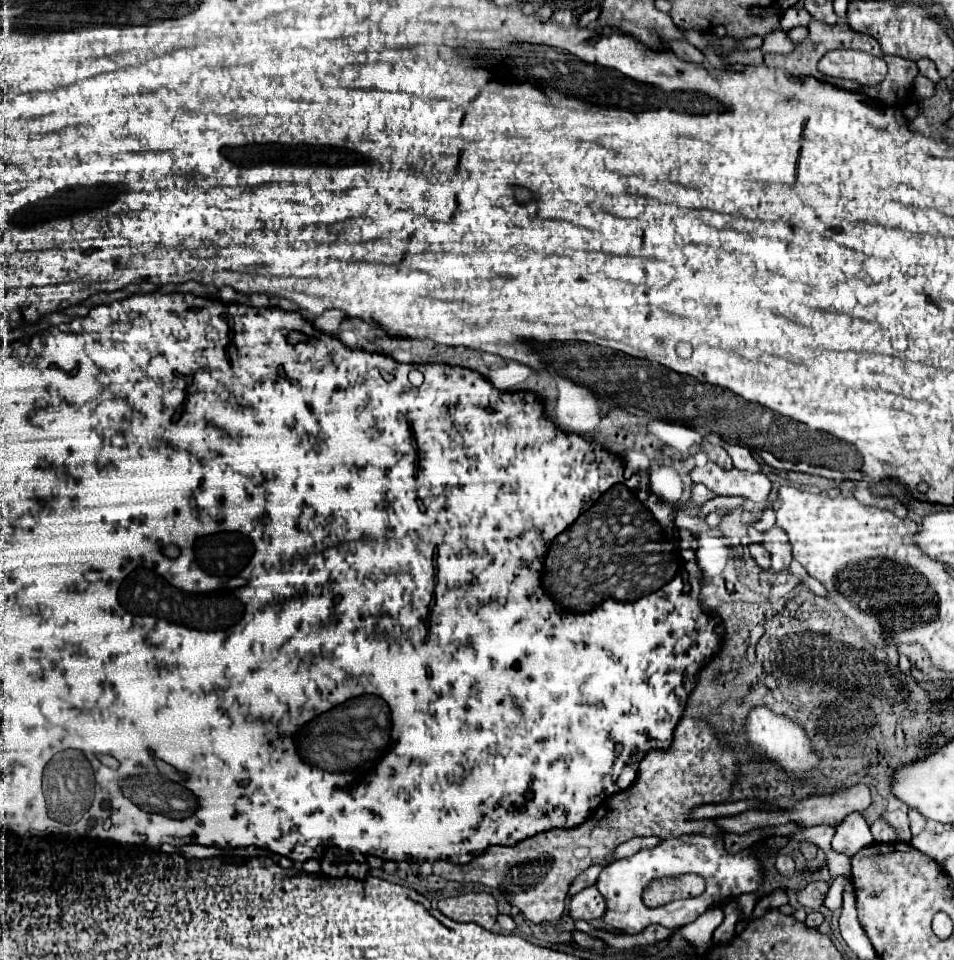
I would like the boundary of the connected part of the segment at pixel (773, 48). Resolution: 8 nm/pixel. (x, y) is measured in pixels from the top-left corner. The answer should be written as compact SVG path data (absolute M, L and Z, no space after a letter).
M775 29L773 33L765 35L765 43L761 47L763 53L791 53L791 49L795 49L795 45L789 41L787 33L781 29Z

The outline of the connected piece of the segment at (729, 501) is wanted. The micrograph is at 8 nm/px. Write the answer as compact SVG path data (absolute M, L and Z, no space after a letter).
M717 495L717 497L709 499L707 503L703 503L703 505L699 507L699 517L703 519L707 513L711 513L711 511L715 511L715 509L735 509L735 507L739 507L743 501L745 501L745 499L741 499L741 497L721 497L721 495Z

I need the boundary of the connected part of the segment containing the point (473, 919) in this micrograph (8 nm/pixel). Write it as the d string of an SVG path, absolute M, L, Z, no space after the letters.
M465 893L439 901L439 911L453 921L477 923L493 929L497 923L497 901L491 893Z

